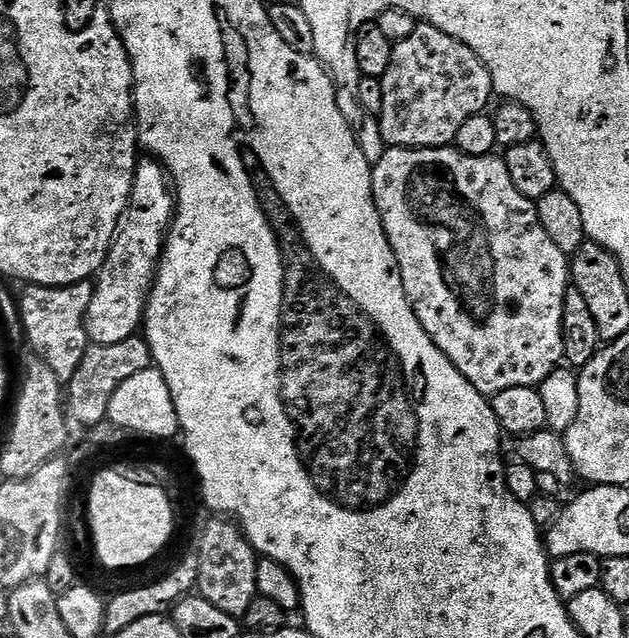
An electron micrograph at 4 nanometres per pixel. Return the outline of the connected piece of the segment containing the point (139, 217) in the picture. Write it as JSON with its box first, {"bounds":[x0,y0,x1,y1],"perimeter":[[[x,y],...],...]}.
{"bounds":[85,159,176,344],"perimeter":[[[156,159],[138,160],[128,212],[95,278],[91,307],[87,307],[85,330],[92,344],[123,343],[123,339],[134,336],[142,328],[149,291],[157,280],[157,268],[176,207],[175,186],[165,166]]]}

